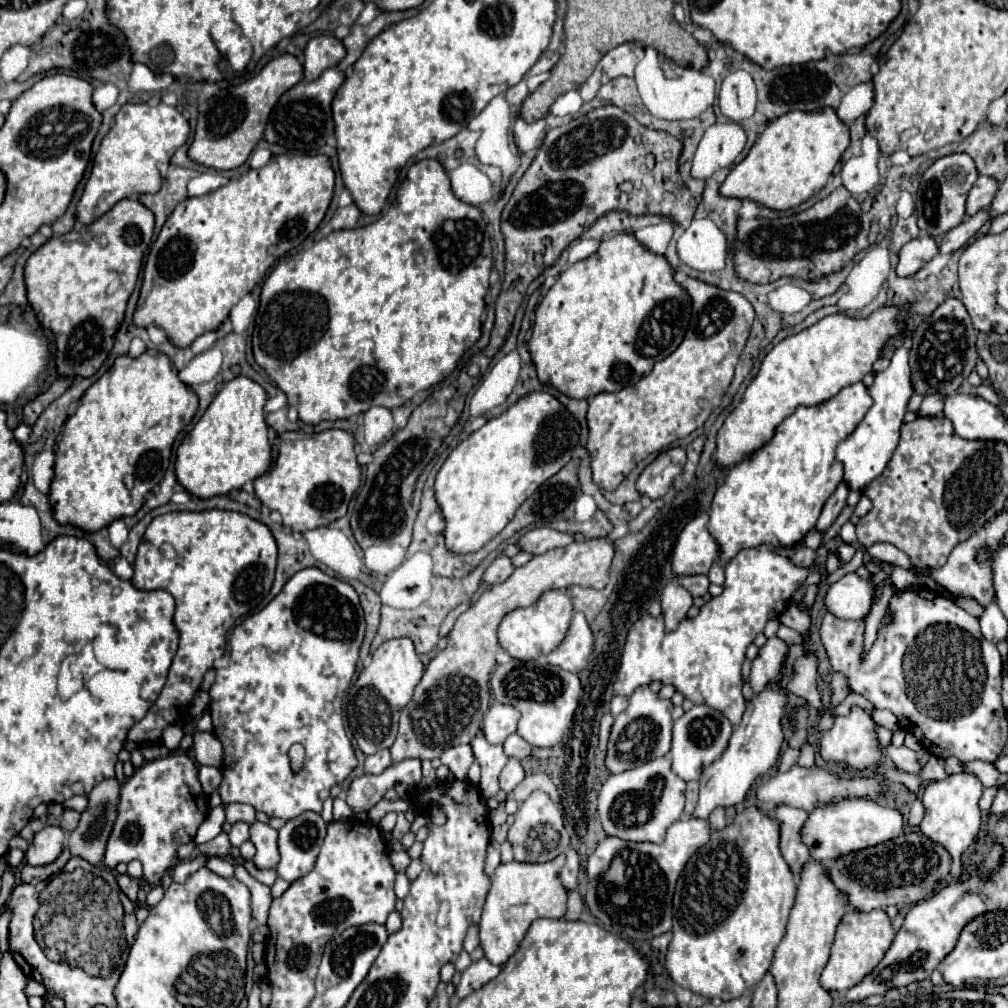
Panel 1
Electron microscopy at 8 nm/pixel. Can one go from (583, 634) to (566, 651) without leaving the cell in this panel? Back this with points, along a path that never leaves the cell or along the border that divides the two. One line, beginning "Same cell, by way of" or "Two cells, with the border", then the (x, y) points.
Same cell, by way of (572, 644)

